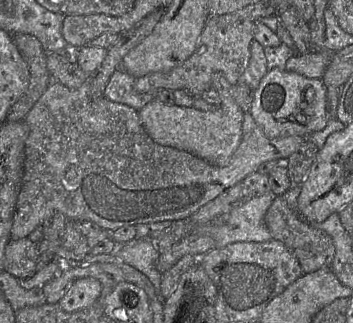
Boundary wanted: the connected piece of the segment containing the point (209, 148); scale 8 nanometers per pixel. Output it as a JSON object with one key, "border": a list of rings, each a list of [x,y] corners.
{"border":[[[214,72],[211,80],[212,87],[220,97],[216,110],[201,111],[194,107],[168,105],[153,98],[138,111],[138,115],[143,128],[154,142],[189,152],[212,165],[223,167],[229,163],[240,144],[244,111],[235,102],[233,86],[222,72]]]}

